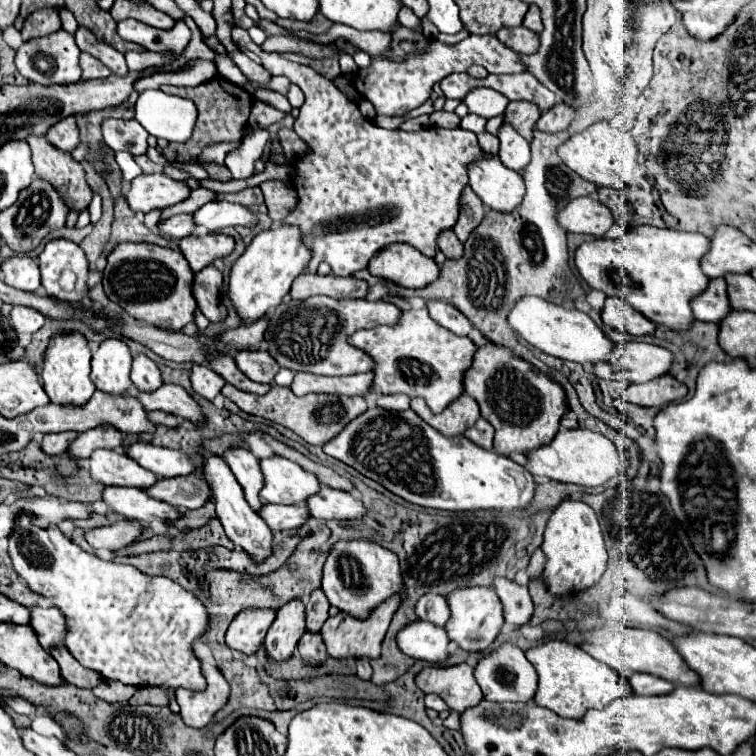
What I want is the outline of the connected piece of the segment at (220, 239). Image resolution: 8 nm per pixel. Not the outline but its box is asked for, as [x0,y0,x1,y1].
[175,233,235,273]

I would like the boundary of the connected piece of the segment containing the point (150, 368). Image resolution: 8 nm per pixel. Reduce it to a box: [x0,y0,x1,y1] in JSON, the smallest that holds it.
[131,353,163,391]

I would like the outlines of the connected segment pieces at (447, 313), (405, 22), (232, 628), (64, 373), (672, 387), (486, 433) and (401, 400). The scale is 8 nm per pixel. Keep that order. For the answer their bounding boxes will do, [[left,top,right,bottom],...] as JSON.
[[427,301,473,335],[399,7,419,29],[227,609,275,655],[41,331,95,405],[623,375,687,407],[465,419,493,449],[377,395,409,411]]

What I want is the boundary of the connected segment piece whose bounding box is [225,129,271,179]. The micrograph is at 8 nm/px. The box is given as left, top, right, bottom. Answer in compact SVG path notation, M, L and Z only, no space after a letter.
M254 129L243 137L241 145L225 155L225 165L229 167L233 179L247 179L255 173L255 161L263 157L265 145L269 143L271 133L266 129Z

